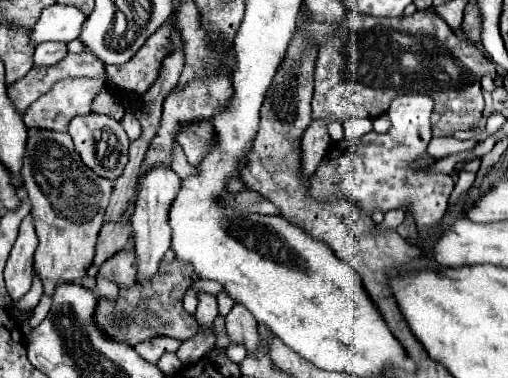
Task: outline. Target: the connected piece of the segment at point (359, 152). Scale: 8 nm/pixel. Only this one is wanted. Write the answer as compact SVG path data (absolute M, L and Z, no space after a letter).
M403 95L393 99L391 107L389 107L389 119L391 119L391 127L387 133L367 133L363 135L359 141L337 141L333 143L333 147L329 149L329 155L325 155L325 159L319 163L315 175L317 179L313 181L315 191L317 191L317 199L341 199L341 197L349 197L357 203L357 207L361 207L367 215L371 215L375 209L381 211L391 211L391 209L405 209L407 213L413 215L419 231L429 231L437 221L441 221L447 203L449 203L449 195L453 191L453 179L449 175L443 173L433 173L431 165L423 165L419 163L419 159L427 153L427 145L431 139L431 127L429 127L429 115L433 109L433 99L429 99L429 95Z

